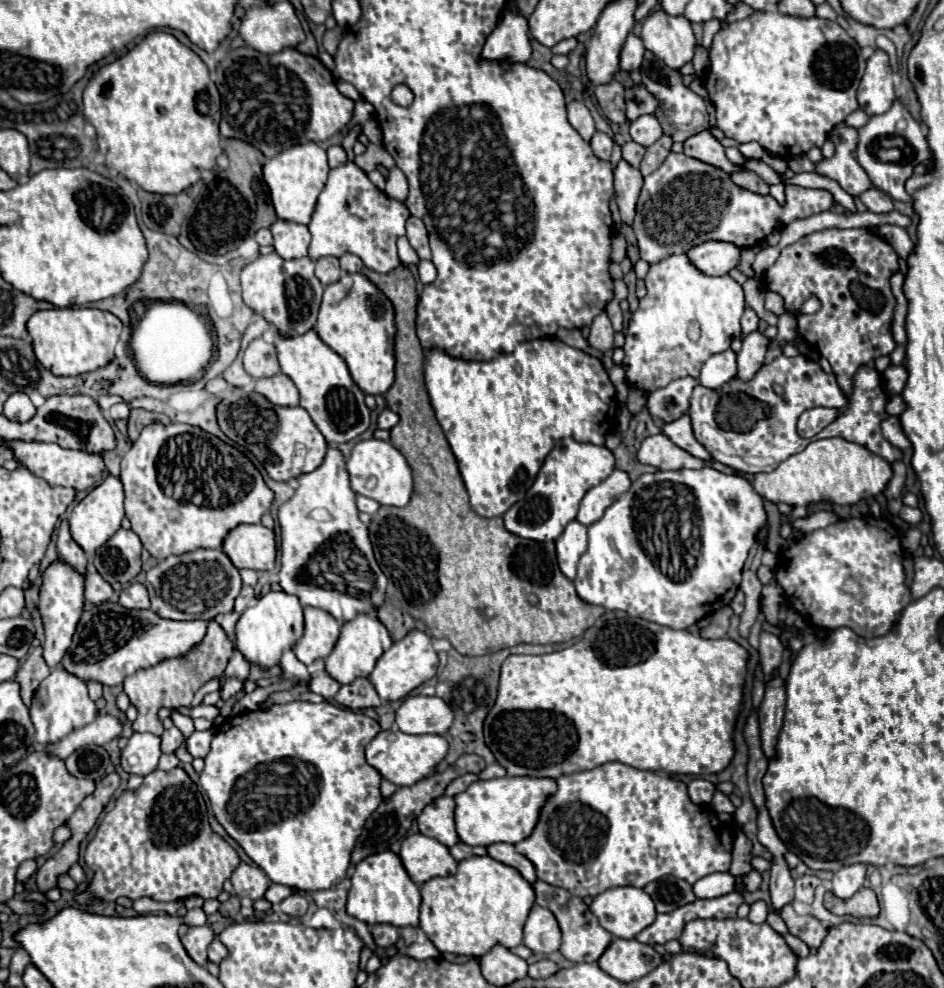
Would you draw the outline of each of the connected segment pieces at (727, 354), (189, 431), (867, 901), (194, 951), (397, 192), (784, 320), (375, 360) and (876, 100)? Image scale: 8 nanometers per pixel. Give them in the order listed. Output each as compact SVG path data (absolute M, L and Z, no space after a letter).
M730 348L706 360L698 382L706 388L720 388L734 376L736 376L736 352Z
M152 422L148 424L140 438L132 444L130 452L122 458L122 484L124 484L124 494L126 494L126 500L124 500L124 508L126 508L126 518L132 522L132 530L140 536L144 548L158 560L162 558L168 558L172 554L184 554L184 552L192 552L196 548L220 548L222 546L222 540L224 536L236 528L238 524L260 524L260 518L270 510L272 502L274 502L274 492L266 486L262 474L258 472L258 468L250 462L250 458L246 454L242 454L240 450L236 450L234 446L222 442L220 438L196 428L196 426L190 426L190 424L160 424L160 422Z
M860 888L852 898L848 900L838 900L834 894L826 894L824 904L830 912L836 914L850 914L856 918L876 918L880 914L880 906L878 906L878 898L874 894L874 890L870 888Z
M208 924L206 926L192 926L192 928L188 928L186 936L182 938L182 944L184 944L188 956L196 964L204 966L208 962L206 950L208 950L208 944L212 942L212 938L214 938L214 932L212 932L212 928Z
M390 168L388 174L386 174L386 190L384 190L388 196L404 202L406 196L408 196L408 184L406 184L406 176L402 174L400 168Z
M785 311L778 318L778 336L772 340L772 346L784 346L792 338L796 338L797 317L796 312Z
M344 274L338 282L326 286L316 322L316 334L348 364L352 380L364 394L386 394L394 384L394 344L396 314L392 302L364 274Z
M876 50L874 56L868 60L866 72L858 88L860 108L870 116L876 116L884 114L894 100L896 96L894 96L890 58L884 50Z

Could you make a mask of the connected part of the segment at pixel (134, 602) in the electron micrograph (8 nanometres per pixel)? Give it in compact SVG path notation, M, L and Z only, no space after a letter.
M130 584L128 588L124 588L120 592L120 600L118 600L124 608L150 608L150 600L148 600L148 590L144 584Z

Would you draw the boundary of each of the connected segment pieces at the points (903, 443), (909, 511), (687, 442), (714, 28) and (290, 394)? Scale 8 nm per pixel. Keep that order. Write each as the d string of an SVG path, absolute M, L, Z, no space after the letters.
M890 416L888 420L882 422L882 432L884 432L884 438L892 444L892 446L898 446L900 450L906 450L910 448L910 440L904 436L904 430L900 428L900 418L898 416Z
M904 505L899 513L899 516L906 523L914 526L914 525L917 525L921 521L923 514L919 508L912 508L912 507Z
M682 416L682 418L674 420L672 424L664 424L662 432L664 432L676 446L680 446L682 450L690 452L692 456L696 456L696 458L700 458L700 460L704 460L704 462L712 460L712 458L708 456L706 448L694 438L692 422L688 420L688 416Z
M710 20L710 22L706 22L704 24L704 40L702 40L702 46L706 48L706 50L710 50L710 46L712 46L712 38L714 38L714 34L720 30L720 22L716 22L716 20Z
M284 374L258 380L256 392L260 392L268 402L276 406L298 406L298 388Z

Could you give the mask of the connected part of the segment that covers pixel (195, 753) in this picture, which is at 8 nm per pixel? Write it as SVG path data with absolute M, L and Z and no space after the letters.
M214 728L204 732L192 732L192 736L186 740L186 750L192 758L204 758L210 750L210 740L216 734Z

